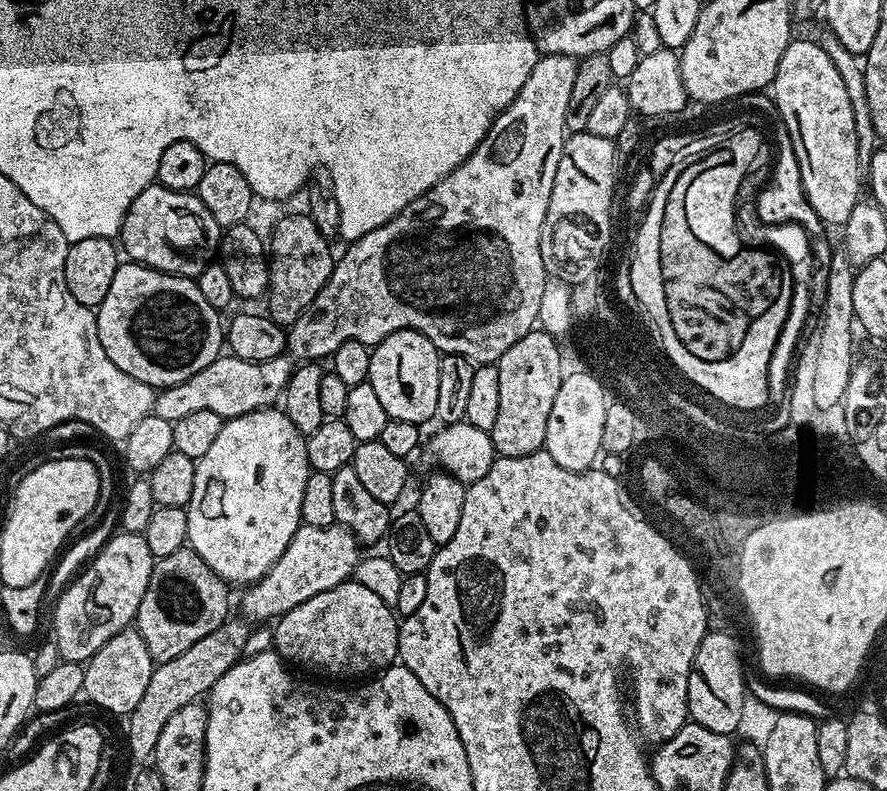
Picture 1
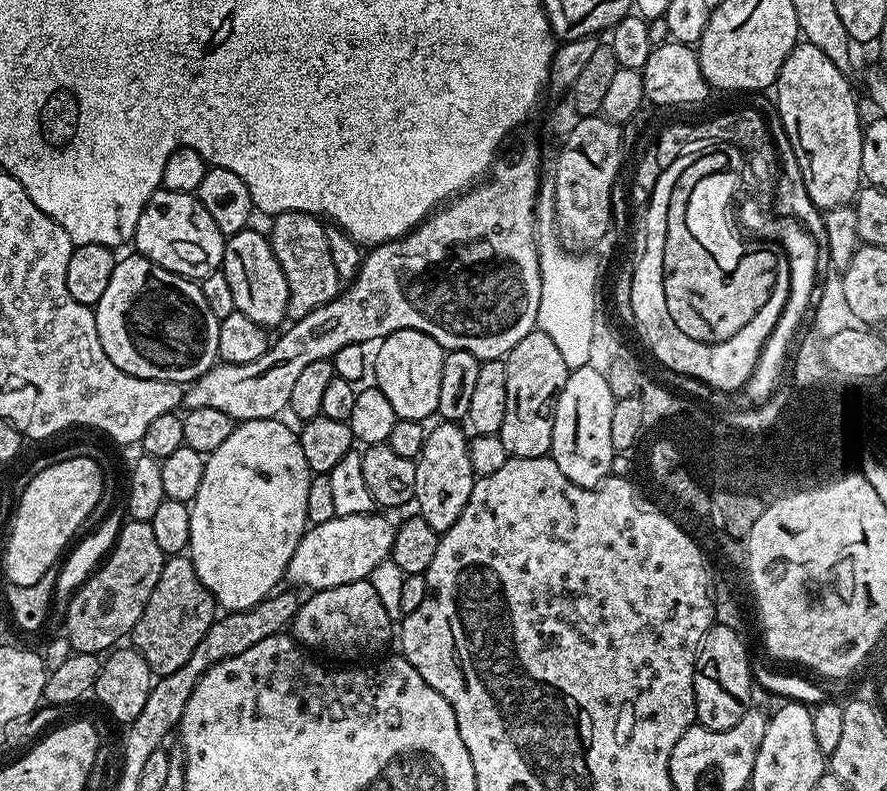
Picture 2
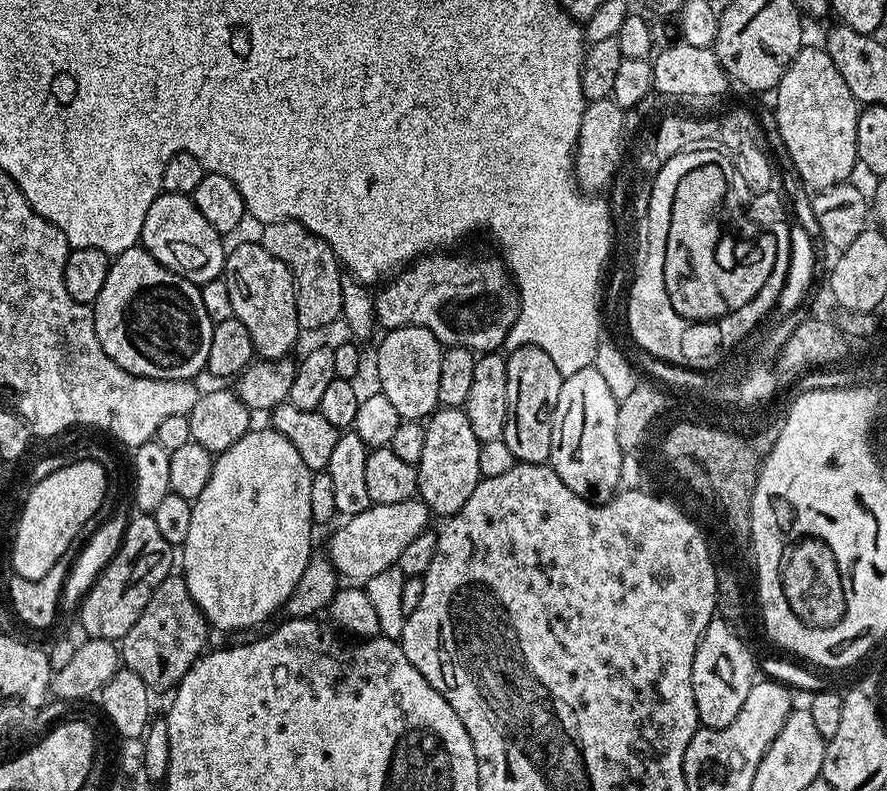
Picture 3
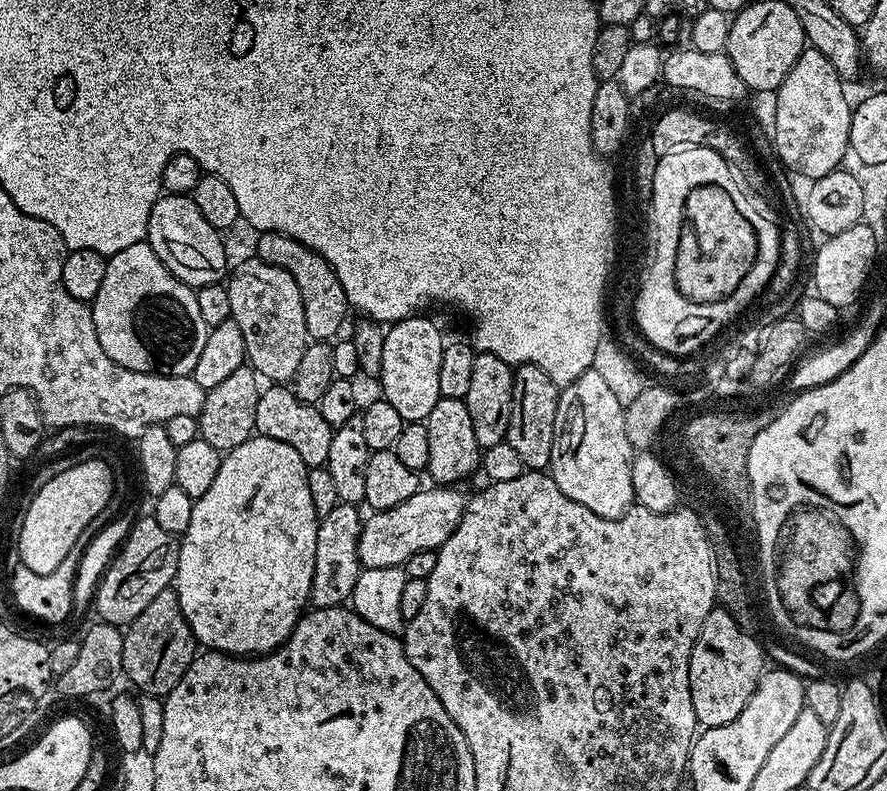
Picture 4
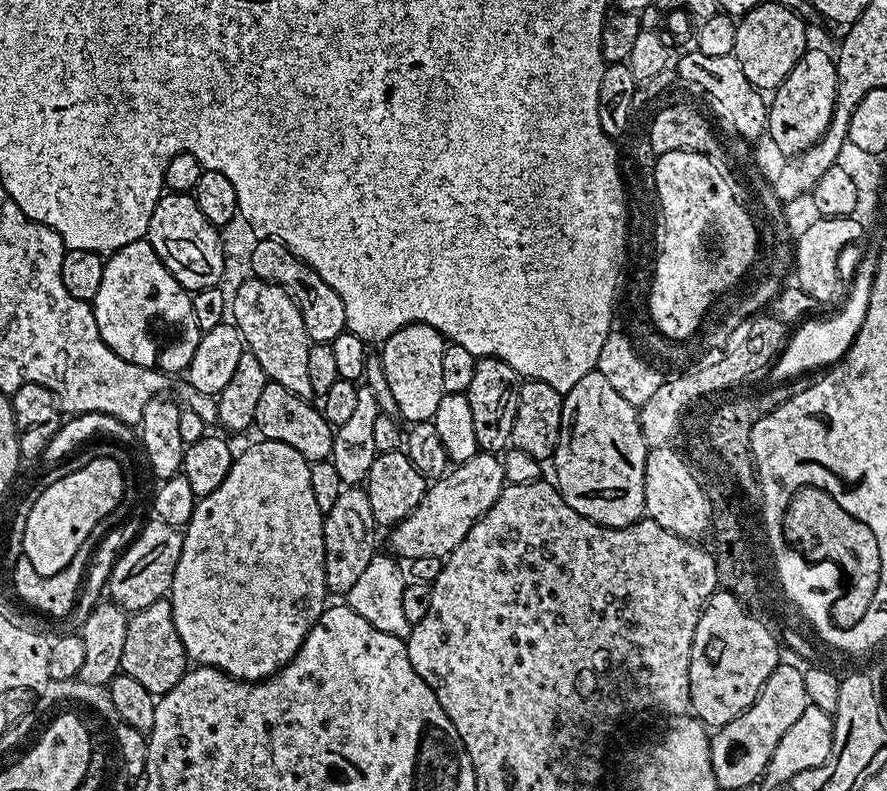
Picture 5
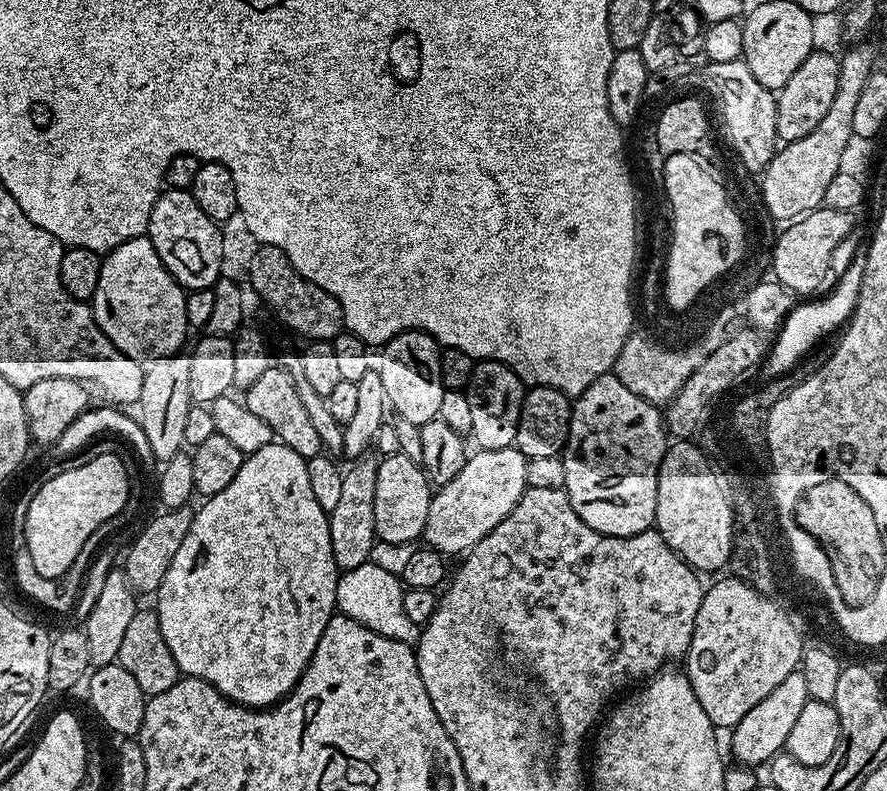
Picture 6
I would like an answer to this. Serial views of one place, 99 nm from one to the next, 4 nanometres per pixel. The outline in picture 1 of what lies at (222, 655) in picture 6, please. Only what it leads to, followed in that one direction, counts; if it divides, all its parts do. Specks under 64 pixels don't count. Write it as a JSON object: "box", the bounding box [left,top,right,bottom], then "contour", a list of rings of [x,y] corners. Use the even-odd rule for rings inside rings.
{"box":[186,407,309,586],"contour":[[[279,407],[259,408],[241,416],[225,419],[218,439],[194,470],[194,494],[186,509],[188,514],[188,544],[229,586],[255,584],[268,574],[270,566],[282,558],[286,546],[302,523],[302,493],[309,474],[306,437],[290,422]]]}

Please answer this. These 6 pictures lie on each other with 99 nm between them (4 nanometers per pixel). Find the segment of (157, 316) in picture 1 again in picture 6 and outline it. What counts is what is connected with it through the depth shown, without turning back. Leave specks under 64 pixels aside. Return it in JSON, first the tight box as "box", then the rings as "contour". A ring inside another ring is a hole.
{"box":[90,234,190,362],"contour":[[[137,234],[132,240],[121,240],[118,247],[111,249],[101,259],[98,290],[93,294],[90,307],[96,324],[110,338],[110,342],[122,354],[141,362],[155,362],[164,356],[175,356],[184,344],[184,335],[190,332],[186,322],[186,292],[168,272],[168,267],[158,258],[152,241],[147,235]]]}

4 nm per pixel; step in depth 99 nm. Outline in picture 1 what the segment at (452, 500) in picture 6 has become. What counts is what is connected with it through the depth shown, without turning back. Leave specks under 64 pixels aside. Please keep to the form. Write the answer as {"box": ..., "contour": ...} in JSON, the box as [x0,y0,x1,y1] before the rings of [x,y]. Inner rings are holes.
{"box":[240,523,362,621],"contour":[[[301,523],[300,528],[294,534],[290,546],[270,566],[266,576],[247,585],[243,589],[244,597],[240,600],[240,608],[249,621],[269,620],[285,616],[294,606],[314,598],[314,594],[322,594],[331,588],[337,588],[355,573],[358,562],[362,559],[362,545],[355,534],[348,528],[333,526],[310,526]]]}

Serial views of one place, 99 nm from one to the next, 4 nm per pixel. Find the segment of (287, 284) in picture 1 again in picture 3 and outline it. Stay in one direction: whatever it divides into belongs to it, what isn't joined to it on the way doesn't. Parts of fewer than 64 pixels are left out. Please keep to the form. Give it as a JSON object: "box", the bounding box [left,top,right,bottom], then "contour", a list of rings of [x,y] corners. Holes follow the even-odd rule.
{"box":[259,220,342,333],"contour":[[[296,220],[270,222],[259,230],[259,244],[270,250],[270,254],[274,254],[274,258],[282,261],[292,272],[296,283],[298,326],[308,333],[328,328],[335,320],[337,323],[341,319],[342,310],[342,265],[331,246]]]}

